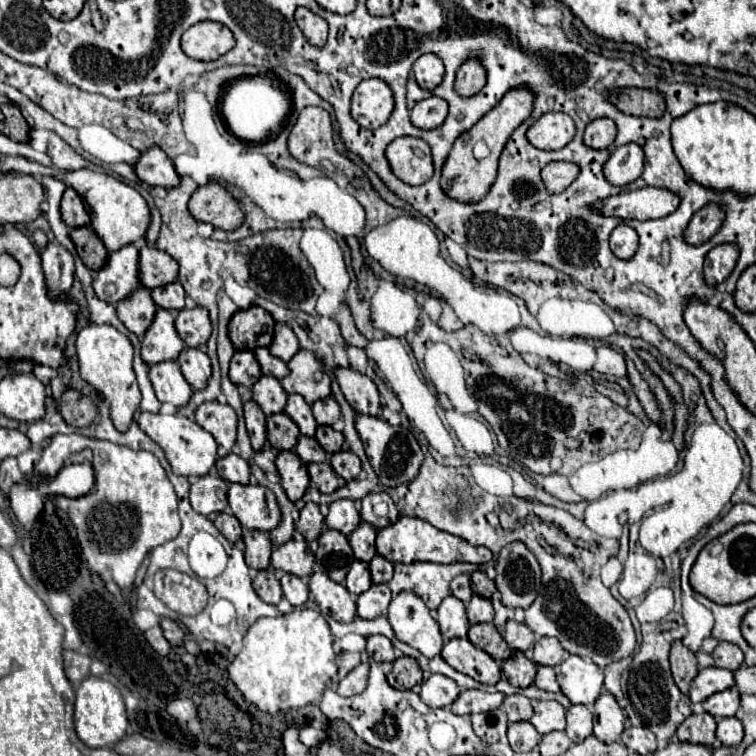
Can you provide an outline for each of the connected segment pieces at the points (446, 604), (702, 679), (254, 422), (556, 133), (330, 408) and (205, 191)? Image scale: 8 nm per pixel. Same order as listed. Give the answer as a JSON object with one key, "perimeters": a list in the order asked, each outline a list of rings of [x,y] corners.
{"perimeters":[[[[447,596],[437,608],[437,622],[443,634],[443,640],[451,638],[467,638],[469,620],[465,614],[465,606],[455,596]]],[[[717,666],[711,668],[701,668],[699,674],[695,676],[691,690],[689,690],[689,698],[693,702],[703,702],[705,698],[709,698],[715,692],[723,692],[735,686],[735,678],[731,670],[723,670]]],[[[247,402],[243,406],[245,410],[245,424],[247,424],[247,432],[251,436],[251,446],[255,452],[261,452],[265,448],[265,440],[267,440],[267,434],[265,434],[265,414],[261,412],[261,408],[255,404],[255,402]]],[[[547,112],[527,130],[527,140],[539,150],[559,150],[575,136],[575,122],[565,112]]],[[[333,396],[325,398],[325,400],[317,400],[313,406],[313,416],[317,420],[317,424],[321,426],[331,426],[335,420],[341,418],[341,410],[339,410],[339,404],[335,402]]],[[[209,182],[193,192],[189,212],[195,220],[221,230],[235,230],[243,224],[243,210],[239,202],[217,182]]]]}

